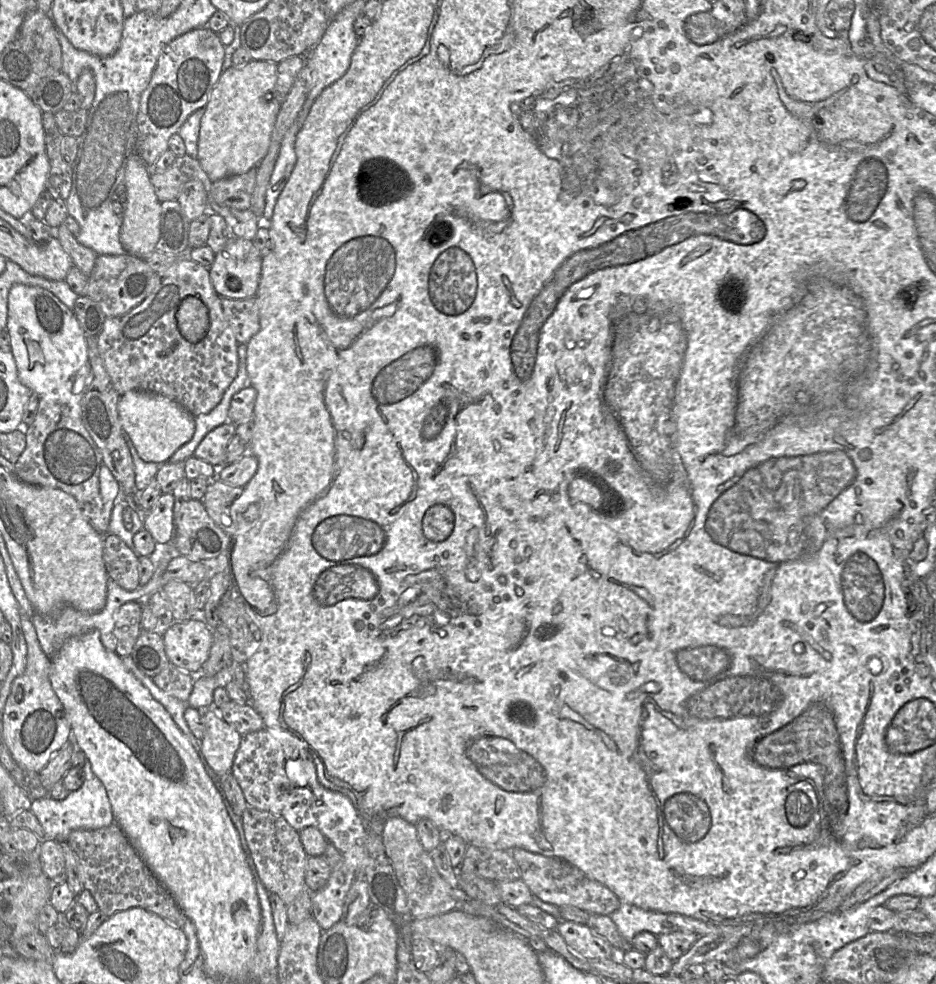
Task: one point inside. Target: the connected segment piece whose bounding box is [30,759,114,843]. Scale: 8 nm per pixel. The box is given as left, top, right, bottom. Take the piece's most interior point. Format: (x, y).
(88, 808)

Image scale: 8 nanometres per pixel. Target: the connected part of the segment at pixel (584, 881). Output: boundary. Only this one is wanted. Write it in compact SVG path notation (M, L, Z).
M523 848L510 851L516 861L521 879L531 893L555 906L574 906L590 914L610 915L620 906L618 897L606 886L589 879L580 869L559 858L529 852Z

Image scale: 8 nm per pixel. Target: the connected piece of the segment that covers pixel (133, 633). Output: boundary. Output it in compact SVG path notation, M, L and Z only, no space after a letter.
M127 602L116 613L114 636L117 640L116 653L120 657L130 656L141 632L143 604Z

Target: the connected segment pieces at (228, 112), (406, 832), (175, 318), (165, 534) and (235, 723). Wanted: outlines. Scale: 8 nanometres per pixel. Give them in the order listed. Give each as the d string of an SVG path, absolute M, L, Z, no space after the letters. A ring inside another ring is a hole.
M252 60L245 66L231 66L222 71L205 106L198 138L197 159L212 183L246 173L251 168L257 167L266 156L281 107L281 103L274 97L276 81L277 64L269 61Z
M391 817L379 834L382 834L386 855L395 869L406 895L408 908L415 919L438 916L458 908L456 889L438 872L430 853L421 844L414 824L401 817Z
M179 257L178 260L163 272L157 272L157 285L150 295L138 306L124 315L105 319L103 329L98 335L98 350L102 357L106 371L119 395L127 391L147 391L169 397L187 409L193 416L207 414L222 400L223 395L235 379L238 372L238 345L236 337L224 315L220 296L215 291L209 276L209 269L194 262L188 257Z
M162 493L144 519L143 528L158 544L168 543L174 538L173 507L173 494Z
M230 700L217 711L222 719L234 727L241 736L265 728L261 716L250 703L240 705Z

